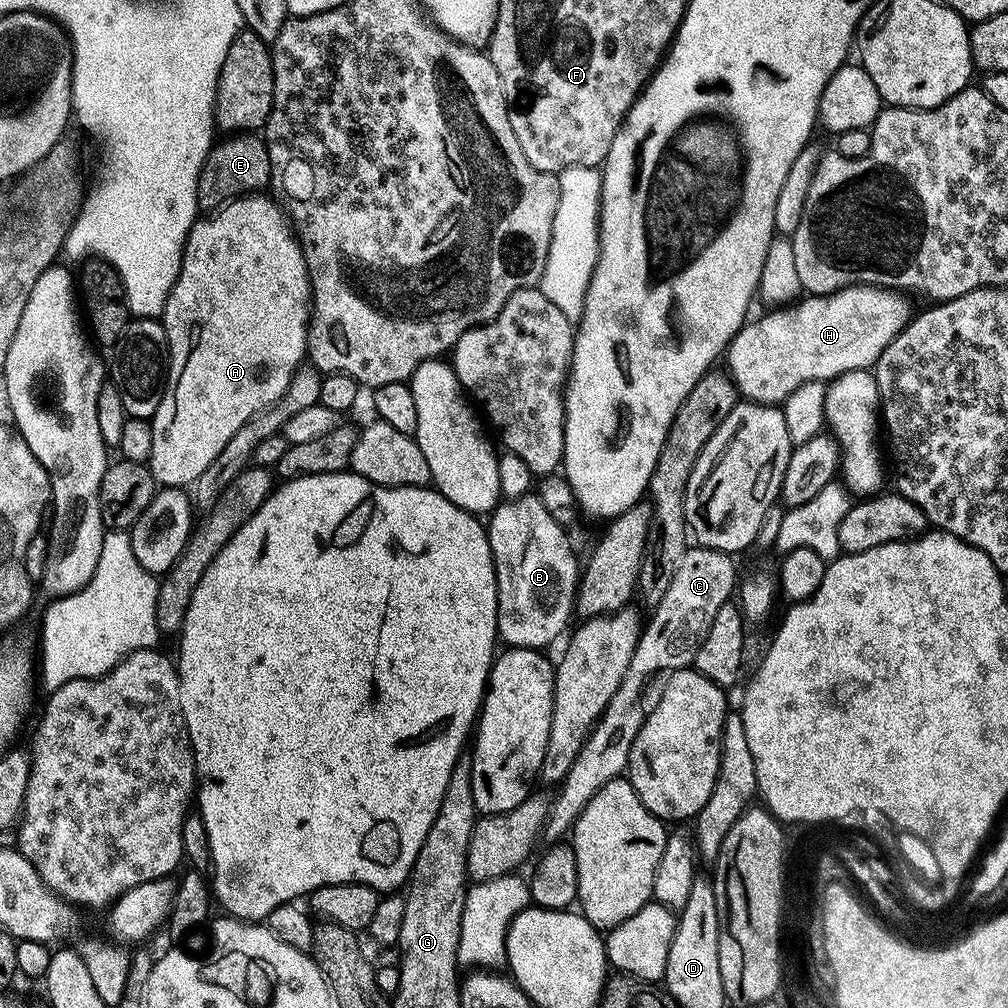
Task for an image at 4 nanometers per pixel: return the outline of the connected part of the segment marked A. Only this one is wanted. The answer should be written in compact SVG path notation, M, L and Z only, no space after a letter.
M245 194L237 196L235 200L217 207L213 216L197 219L184 236L184 256L180 259L180 273L172 283L171 290L164 300L162 323L168 339L168 384L164 388L164 397L158 410L150 417L154 430L154 450L148 459L147 466L151 470L157 485L166 488L184 488L196 483L206 466L222 454L222 446L234 438L238 426L245 424L252 416L265 411L275 404L278 398L290 386L290 378L296 369L305 363L308 351L308 321L310 319L310 289L308 286L308 267L304 261L304 252L300 249L300 242L285 209L280 208L271 200L268 194Z

